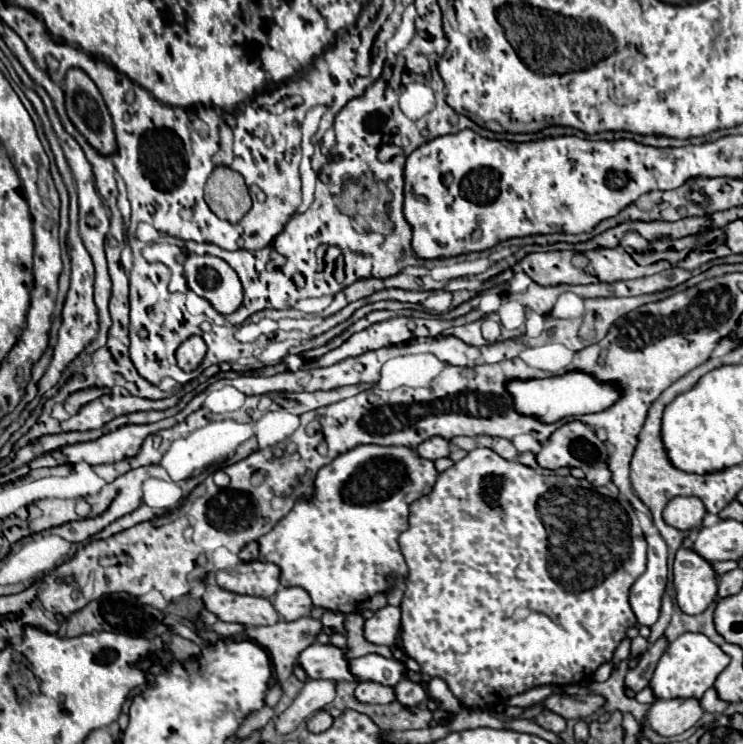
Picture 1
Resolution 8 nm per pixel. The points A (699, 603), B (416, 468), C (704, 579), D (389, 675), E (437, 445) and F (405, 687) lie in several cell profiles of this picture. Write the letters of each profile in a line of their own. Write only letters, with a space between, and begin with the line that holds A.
A C
B
D
E
F

